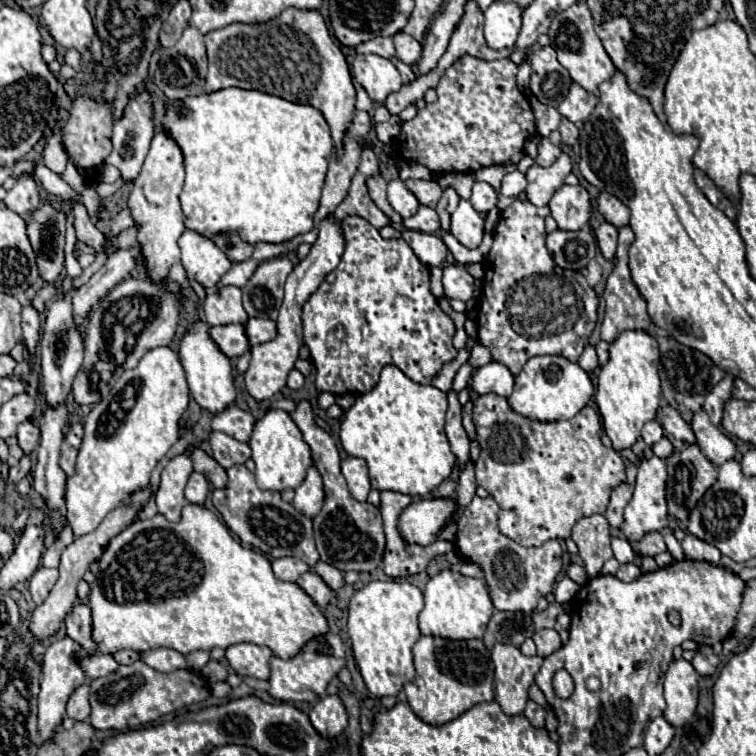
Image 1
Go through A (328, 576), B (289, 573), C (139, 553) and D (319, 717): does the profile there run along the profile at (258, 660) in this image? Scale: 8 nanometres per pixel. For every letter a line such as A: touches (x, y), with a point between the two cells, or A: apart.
A: apart
B: apart
C: touches (252, 643)
D: apart

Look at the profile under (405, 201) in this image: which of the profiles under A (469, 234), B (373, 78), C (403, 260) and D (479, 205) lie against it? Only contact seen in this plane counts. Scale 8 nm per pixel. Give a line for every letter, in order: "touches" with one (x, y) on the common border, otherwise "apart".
A: apart
B: apart
C: apart
D: apart

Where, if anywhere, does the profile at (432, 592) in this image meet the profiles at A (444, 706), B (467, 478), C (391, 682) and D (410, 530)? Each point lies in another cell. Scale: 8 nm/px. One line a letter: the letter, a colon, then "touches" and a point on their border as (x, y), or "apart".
A: touches (450, 639)
B: apart
C: touches (421, 611)
D: apart

